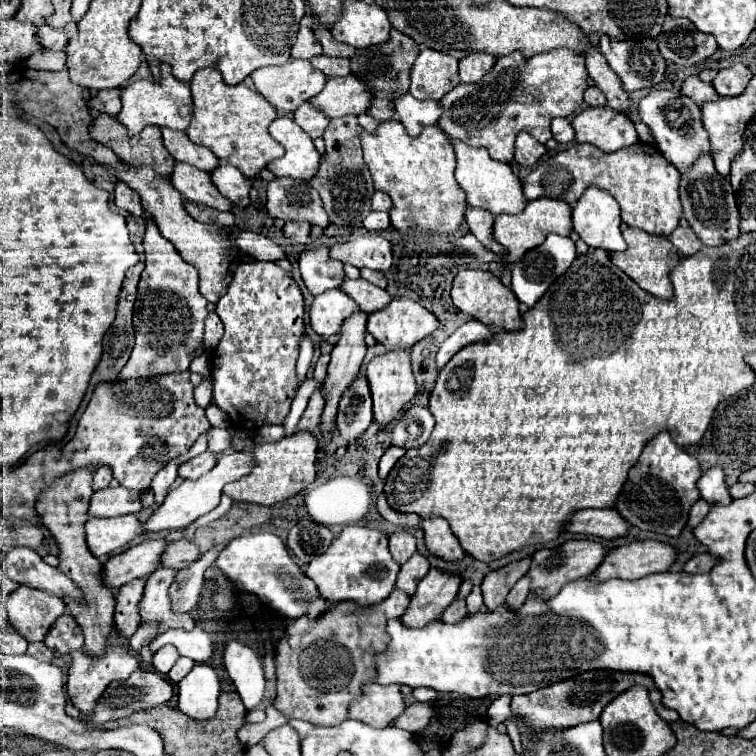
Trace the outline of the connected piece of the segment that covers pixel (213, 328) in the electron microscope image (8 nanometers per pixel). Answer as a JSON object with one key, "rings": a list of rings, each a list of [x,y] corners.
{"rings":[[[208,314],[206,328],[204,328],[204,346],[206,348],[218,346],[218,342],[222,340],[222,334],[224,334],[224,326],[222,326],[220,318],[216,314]]]}

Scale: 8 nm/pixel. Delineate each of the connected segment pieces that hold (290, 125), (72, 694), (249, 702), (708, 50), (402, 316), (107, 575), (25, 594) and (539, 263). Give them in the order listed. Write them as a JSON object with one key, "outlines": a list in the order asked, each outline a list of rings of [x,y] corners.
{"outlines":[[[[288,116],[276,118],[270,124],[270,134],[284,146],[286,154],[284,158],[270,162],[268,170],[280,178],[282,176],[302,180],[314,178],[314,172],[318,172],[322,156],[314,148],[314,142],[308,134]]],[[[120,646],[118,648],[106,648],[104,658],[90,658],[84,650],[74,652],[72,654],[72,666],[68,672],[68,682],[66,682],[68,698],[86,718],[92,718],[94,706],[96,706],[98,698],[102,696],[102,692],[108,688],[108,684],[114,682],[116,678],[120,678],[120,680],[128,678],[134,670],[138,670],[136,656],[132,656],[128,650],[124,650]]],[[[230,640],[224,648],[224,666],[236,690],[246,706],[246,710],[258,706],[264,696],[264,670],[260,658],[254,654],[252,648]]],[[[666,16],[662,32],[658,36],[660,54],[678,66],[692,66],[710,58],[716,50],[716,38],[702,34],[688,18]]],[[[394,298],[384,310],[378,310],[378,312],[368,316],[368,332],[386,350],[410,350],[416,342],[430,336],[438,326],[440,326],[438,318],[410,298]]],[[[148,540],[134,544],[116,556],[110,556],[110,560],[106,560],[102,566],[102,584],[120,588],[134,578],[152,574],[160,566],[160,556],[166,544],[166,540]]],[[[18,586],[8,596],[10,624],[28,642],[42,642],[44,634],[62,614],[66,614],[64,602],[42,590]]],[[[548,234],[544,244],[540,244],[538,248],[534,248],[530,252],[526,252],[524,258],[514,264],[514,268],[512,268],[512,292],[516,294],[516,298],[522,304],[532,308],[544,296],[548,286],[560,274],[564,274],[570,268],[574,258],[576,258],[576,246],[570,238],[564,238],[564,236],[558,236],[558,234]]]]}

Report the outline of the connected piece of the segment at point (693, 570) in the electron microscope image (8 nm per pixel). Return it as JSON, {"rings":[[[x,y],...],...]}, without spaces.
{"rings":[[[708,552],[706,554],[696,554],[696,556],[692,556],[686,564],[684,564],[684,572],[688,572],[688,574],[702,574],[702,572],[708,572],[712,566],[714,566],[714,556],[710,556]]]}

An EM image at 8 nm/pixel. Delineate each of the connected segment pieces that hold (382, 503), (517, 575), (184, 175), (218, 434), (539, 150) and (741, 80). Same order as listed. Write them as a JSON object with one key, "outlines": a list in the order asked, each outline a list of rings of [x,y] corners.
{"outlines":[[[[380,496],[378,498],[378,512],[382,514],[382,518],[386,518],[388,522],[392,522],[392,524],[396,524],[396,526],[400,526],[400,528],[418,528],[420,526],[420,522],[422,522],[422,518],[418,518],[416,514],[400,514],[400,512],[394,512],[388,504],[386,504],[386,498],[384,496]]],[[[524,558],[524,560],[508,564],[500,570],[494,570],[484,578],[482,596],[484,596],[484,606],[488,612],[492,612],[504,604],[510,588],[528,572],[528,568],[530,568],[530,558]]],[[[176,162],[170,182],[182,194],[184,200],[190,200],[200,206],[210,206],[216,210],[230,210],[232,208],[232,204],[214,186],[210,174],[204,170],[198,170],[190,164]]],[[[210,428],[208,434],[208,452],[214,454],[224,454],[230,450],[230,430],[228,428]]],[[[520,132],[520,134],[518,134],[514,160],[516,160],[520,166],[534,166],[546,152],[548,152],[546,146],[540,144],[538,140],[534,140],[530,134],[526,134],[526,132]]],[[[734,64],[732,68],[720,70],[712,86],[718,90],[720,96],[738,96],[742,94],[742,90],[746,90],[750,78],[752,72],[744,64]]]]}

